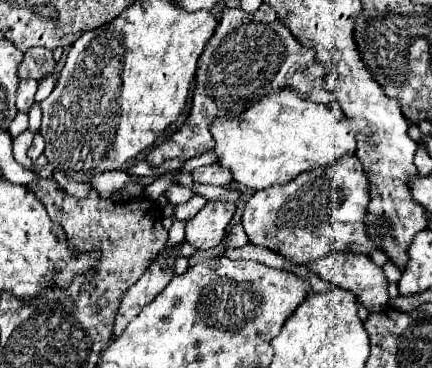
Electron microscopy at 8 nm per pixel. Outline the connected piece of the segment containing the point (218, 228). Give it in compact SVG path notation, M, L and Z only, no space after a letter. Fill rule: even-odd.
M207 202L195 218L191 218L185 226L185 242L195 246L197 250L215 248L235 214L233 202Z

